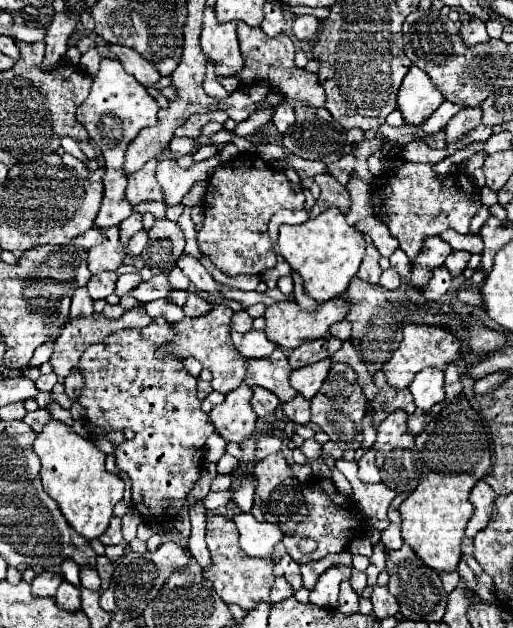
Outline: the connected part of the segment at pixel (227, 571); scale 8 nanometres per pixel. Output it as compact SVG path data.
M224 515L210 517L206 523L206 545L210 551L210 557L214 565L204 571L204 577L212 581L216 593L226 601L226 603L236 603L244 611L256 607L258 601L270 601L268 593L274 585L274 561L270 559L258 559L258 557L248 557L240 545L238 545L238 533L236 533L236 523Z

